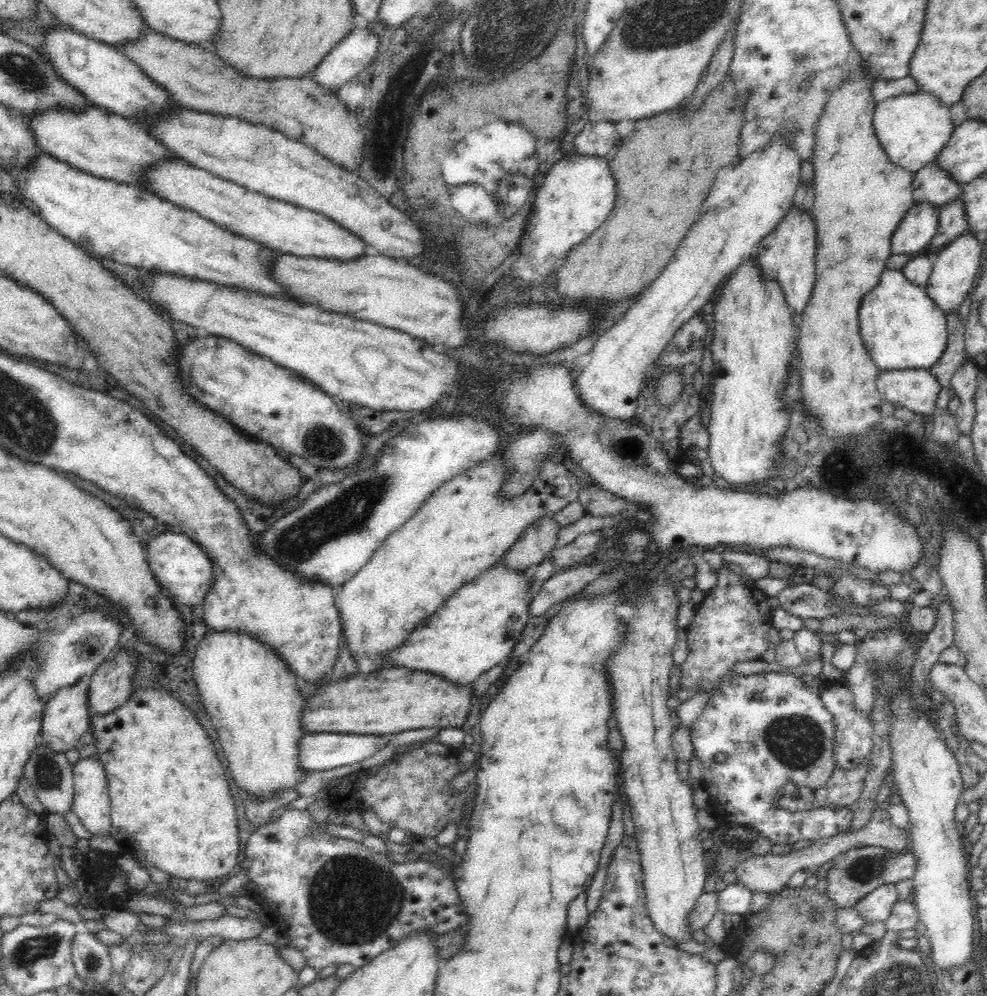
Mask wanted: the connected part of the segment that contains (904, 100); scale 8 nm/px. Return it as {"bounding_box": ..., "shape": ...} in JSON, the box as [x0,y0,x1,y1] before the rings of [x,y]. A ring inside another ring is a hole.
{"bounding_box":[872,90,955,173],"shape":[[[920,90],[898,95],[876,104],[872,112],[872,127],[889,159],[896,166],[915,173],[932,163],[949,142],[955,129],[950,121],[952,117],[949,107],[933,94]]]}

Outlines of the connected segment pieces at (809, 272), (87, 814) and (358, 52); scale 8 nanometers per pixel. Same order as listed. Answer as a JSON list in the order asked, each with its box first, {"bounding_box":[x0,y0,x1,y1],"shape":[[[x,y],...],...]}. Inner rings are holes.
[{"bounding_box":[751,207,816,316],"shape":[[[791,207],[787,215],[756,246],[751,258],[764,279],[776,281],[784,293],[792,316],[800,316],[808,306],[815,287],[816,225],[810,212]]]},{"bounding_box":[72,754,111,837],"shape":[[[94,754],[73,764],[72,808],[90,837],[111,836],[111,801],[104,765]]]},{"bounding_box":[312,28,377,92],"shape":[[[354,28],[317,64],[312,79],[334,92],[369,66],[377,48],[374,31]]]}]

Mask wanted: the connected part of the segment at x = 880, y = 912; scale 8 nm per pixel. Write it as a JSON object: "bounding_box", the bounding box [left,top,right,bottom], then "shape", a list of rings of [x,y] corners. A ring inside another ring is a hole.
{"bounding_box":[853,883,898,925],"shape":[[[894,883],[883,884],[883,886],[876,888],[873,892],[866,894],[853,907],[853,910],[856,910],[861,915],[866,925],[886,922],[898,898]]]}

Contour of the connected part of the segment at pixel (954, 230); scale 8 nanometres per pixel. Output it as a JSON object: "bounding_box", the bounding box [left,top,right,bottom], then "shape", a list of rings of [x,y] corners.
{"bounding_box":[927,198,966,258],"shape":[[[962,198],[946,203],[939,208],[938,228],[932,240],[928,242],[927,250],[933,258],[943,246],[958,238],[966,231],[966,211]]]}

